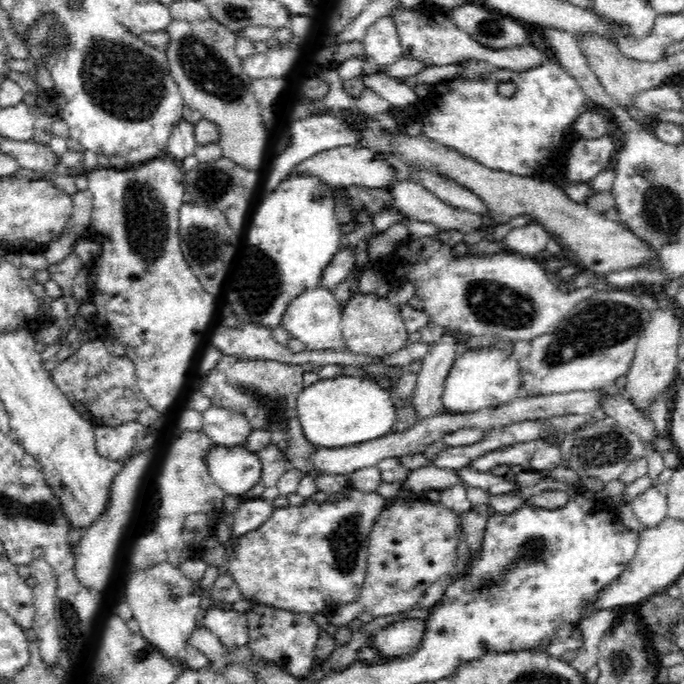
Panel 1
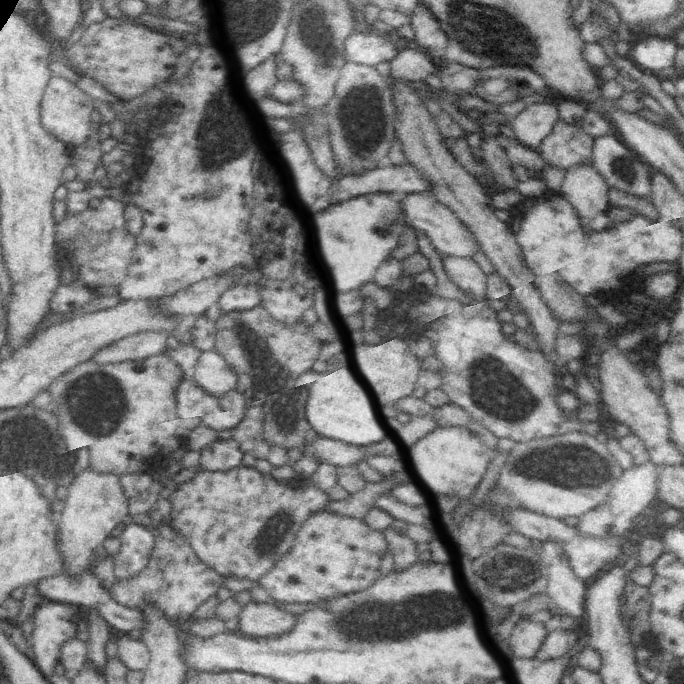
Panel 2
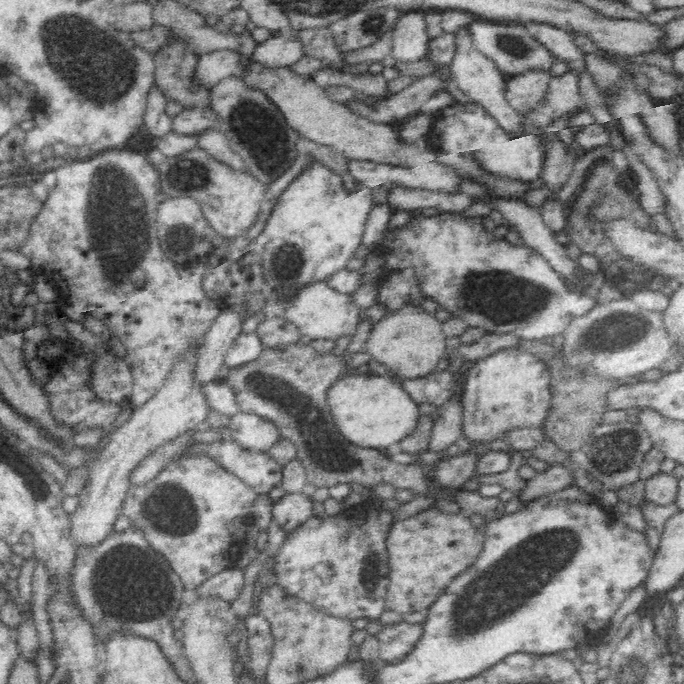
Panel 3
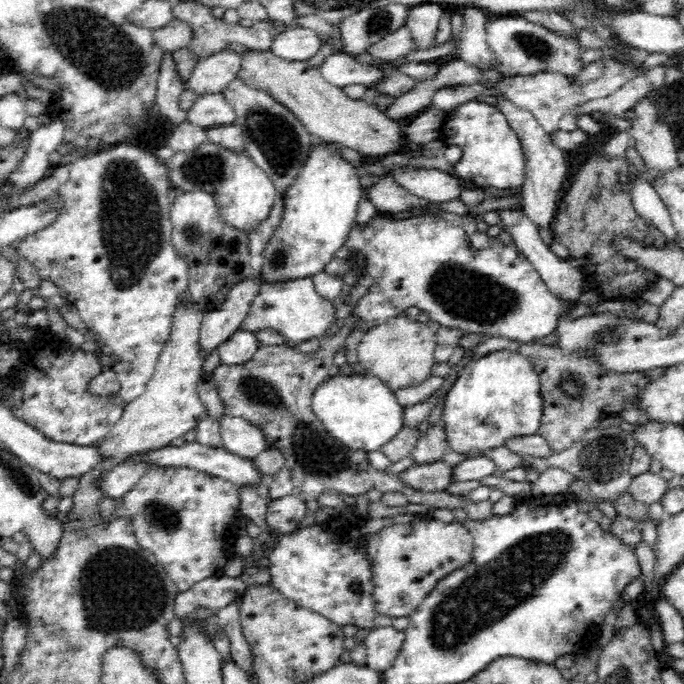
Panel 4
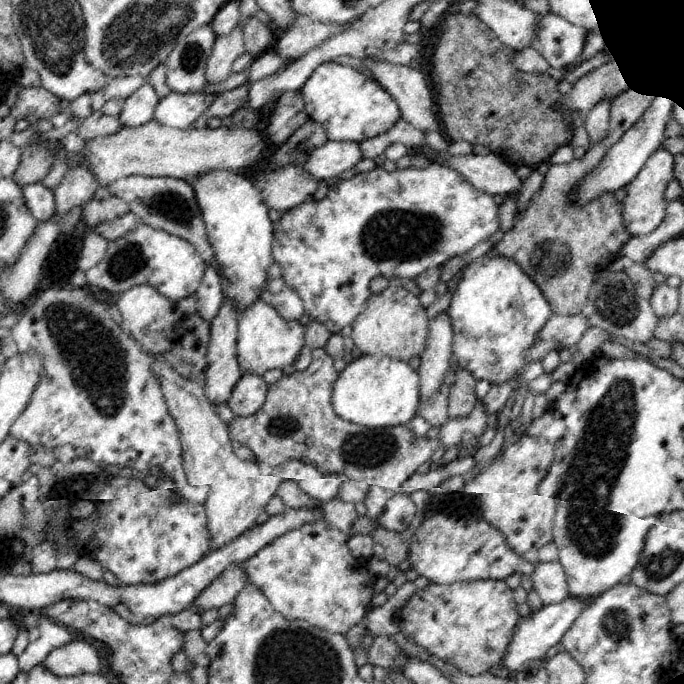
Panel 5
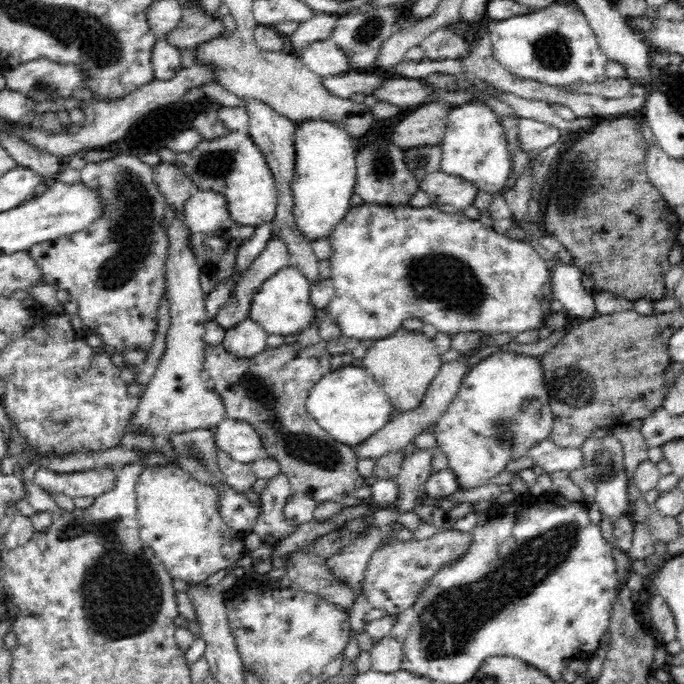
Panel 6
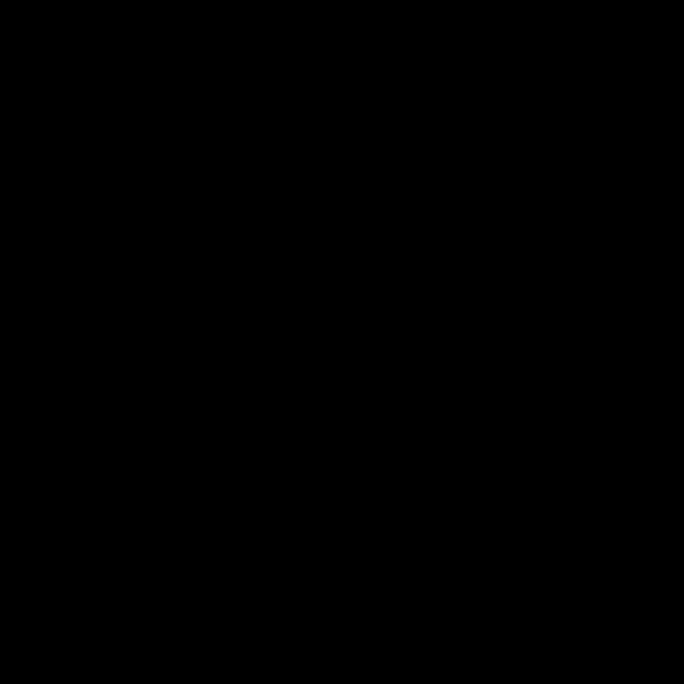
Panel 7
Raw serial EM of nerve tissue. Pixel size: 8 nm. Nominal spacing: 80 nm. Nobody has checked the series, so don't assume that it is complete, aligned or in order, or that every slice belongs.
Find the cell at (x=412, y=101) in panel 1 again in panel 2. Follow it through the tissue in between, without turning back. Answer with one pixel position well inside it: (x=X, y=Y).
(x=495, y=155)

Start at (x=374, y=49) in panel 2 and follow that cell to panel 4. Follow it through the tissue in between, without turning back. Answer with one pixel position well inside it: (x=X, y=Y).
(x=211, y=75)

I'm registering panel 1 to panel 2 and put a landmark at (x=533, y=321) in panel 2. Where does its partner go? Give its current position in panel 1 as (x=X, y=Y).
(x=487, y=223)

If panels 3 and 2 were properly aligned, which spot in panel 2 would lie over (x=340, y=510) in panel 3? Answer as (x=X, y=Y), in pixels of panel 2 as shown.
(x=270, y=477)

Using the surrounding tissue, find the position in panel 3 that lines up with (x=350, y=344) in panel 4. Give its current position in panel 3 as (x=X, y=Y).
(x=361, y=340)

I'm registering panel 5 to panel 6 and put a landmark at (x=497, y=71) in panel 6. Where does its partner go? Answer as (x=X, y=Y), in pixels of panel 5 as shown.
(x=320, y=30)

